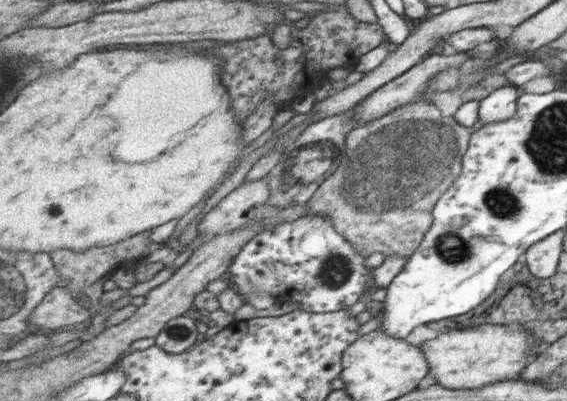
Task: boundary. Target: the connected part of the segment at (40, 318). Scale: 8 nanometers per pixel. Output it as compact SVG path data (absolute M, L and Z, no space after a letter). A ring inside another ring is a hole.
M66 286L51 289L45 299L31 312L29 323L36 326L39 332L89 323L91 315L76 298L77 295Z

